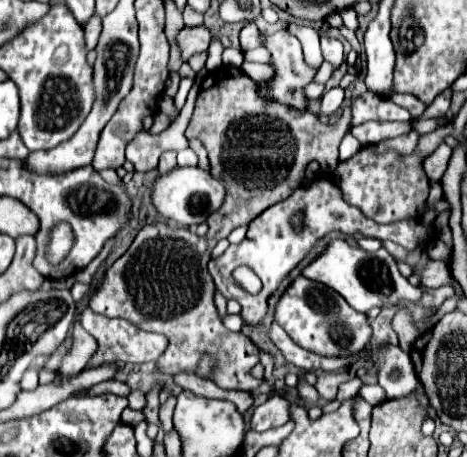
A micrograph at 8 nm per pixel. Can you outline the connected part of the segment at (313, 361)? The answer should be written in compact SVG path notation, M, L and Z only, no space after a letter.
M273 323L271 327L271 339L273 343L279 347L279 351L283 353L283 357L305 369L305 371L315 371L315 369L323 369L323 371L341 371L345 367L349 367L349 363L353 363L355 359L361 359L361 355L353 355L351 359L327 359L327 357L319 357L307 349L301 349L299 345L295 345L289 335L285 335L285 331Z

